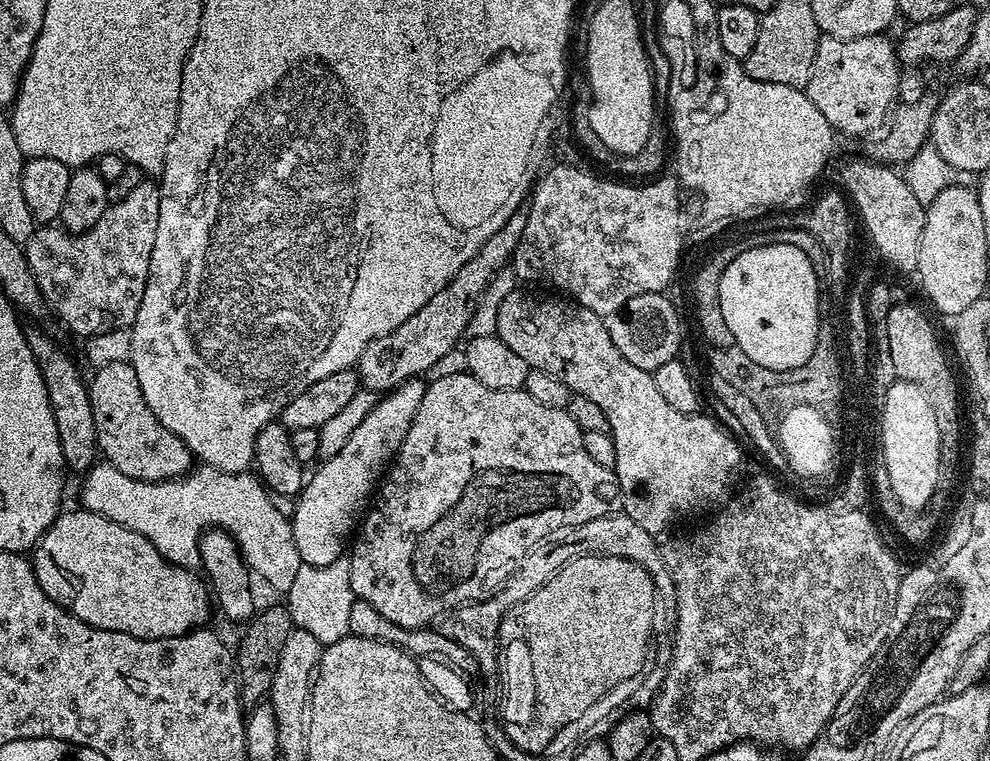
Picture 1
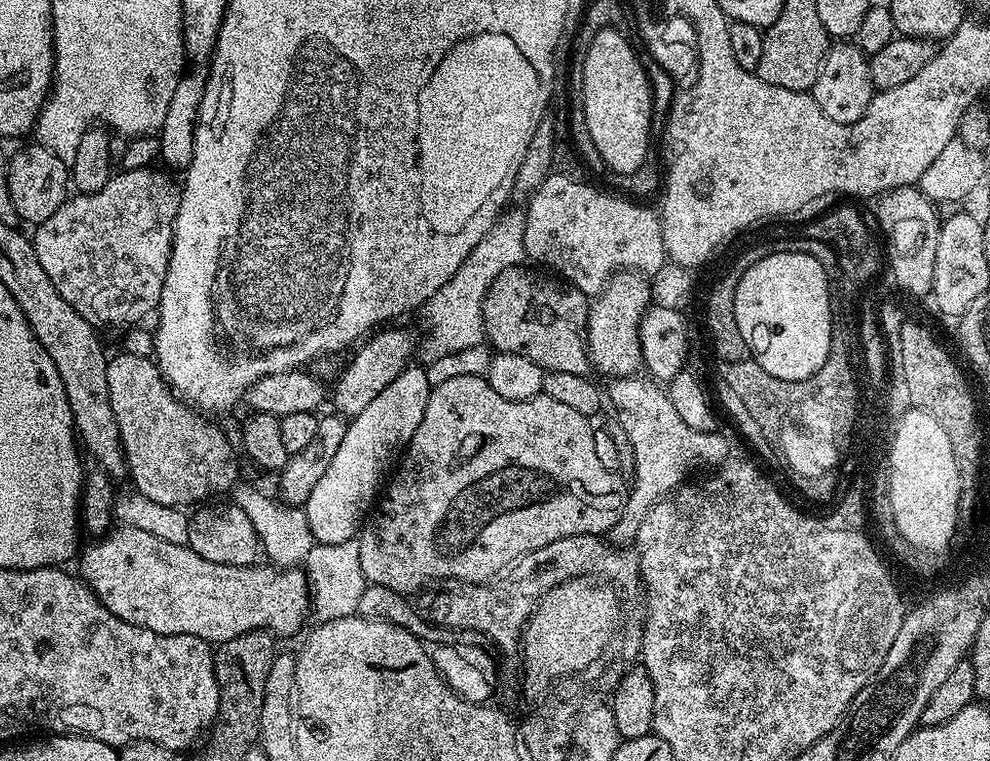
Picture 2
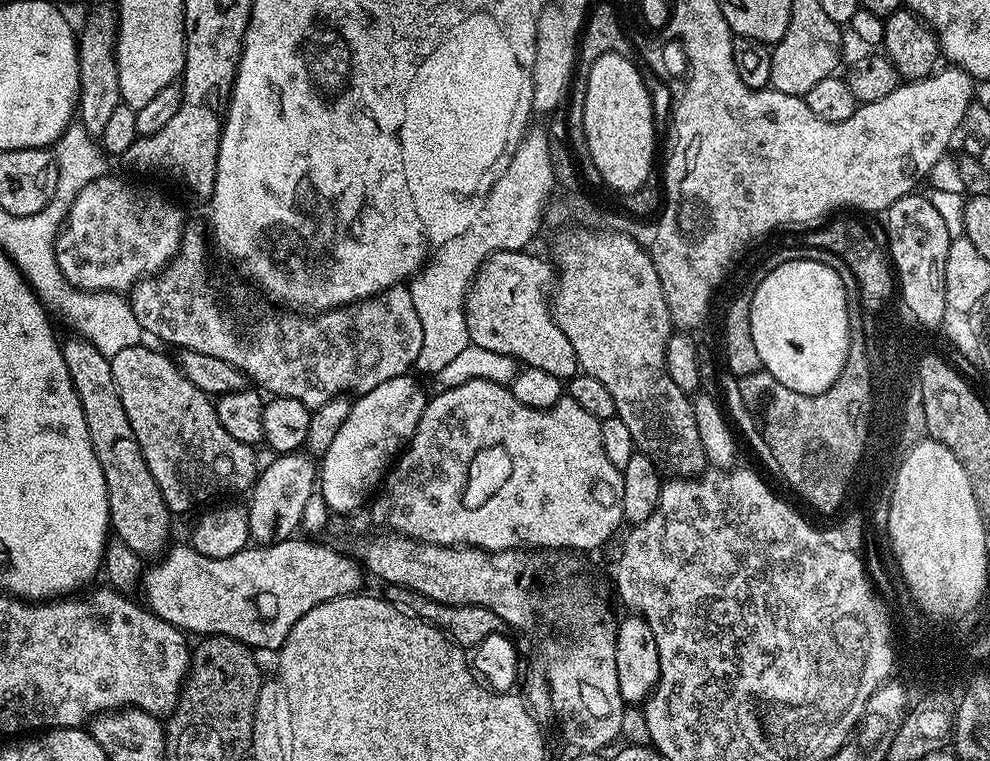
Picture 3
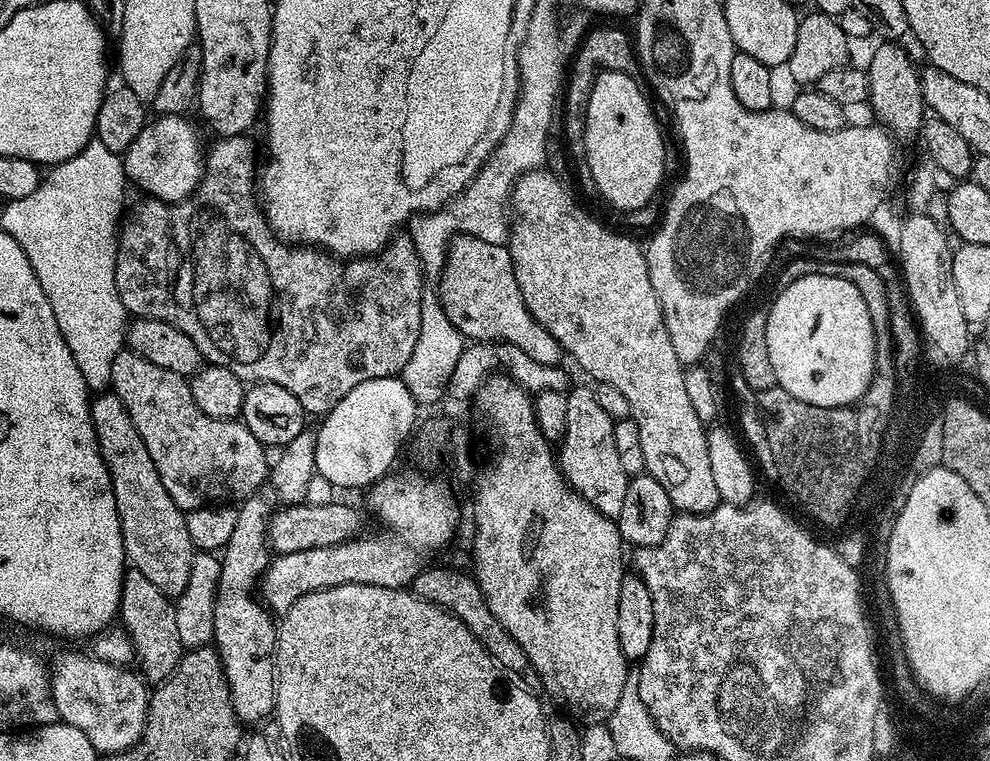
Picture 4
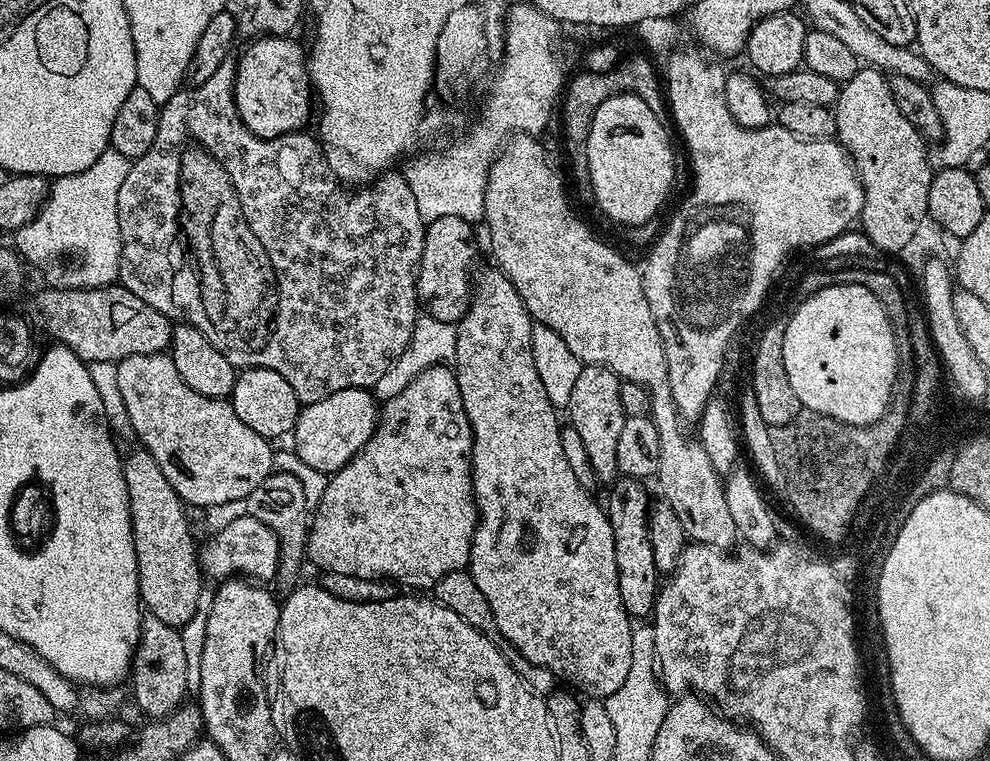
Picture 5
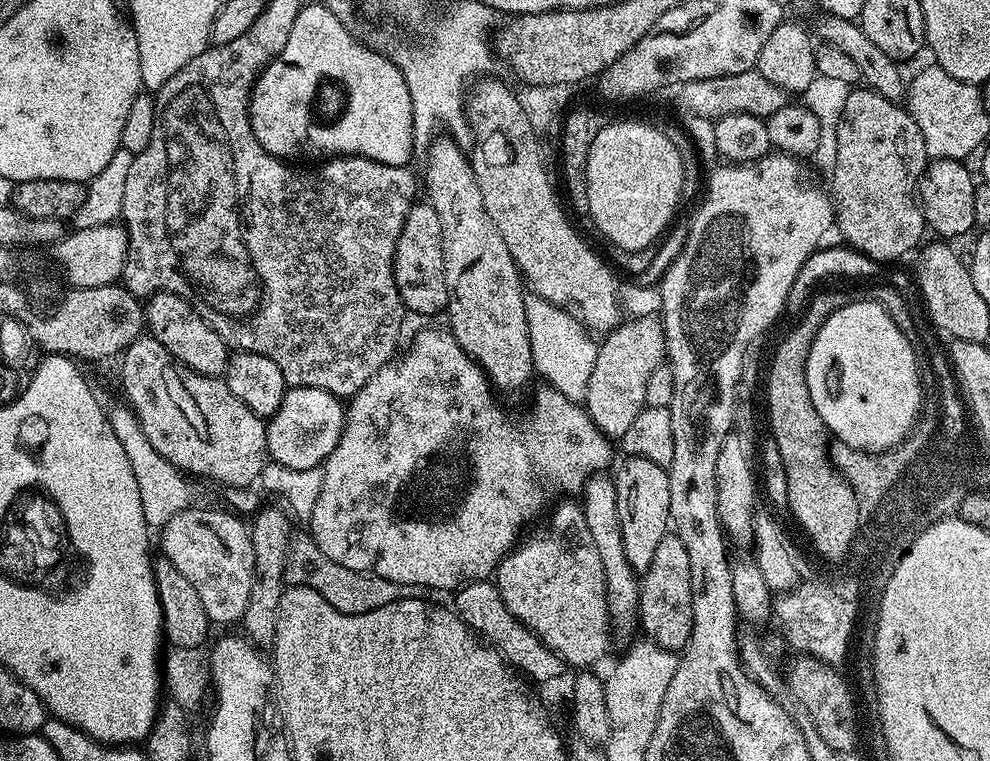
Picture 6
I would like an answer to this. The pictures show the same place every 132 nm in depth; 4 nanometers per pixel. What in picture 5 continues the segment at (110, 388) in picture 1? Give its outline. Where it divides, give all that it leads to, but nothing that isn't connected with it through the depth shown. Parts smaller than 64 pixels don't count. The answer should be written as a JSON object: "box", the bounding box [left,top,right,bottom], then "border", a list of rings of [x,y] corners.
{"box":[116,352,274,508],"border":[[[164,352],[154,354],[134,354],[130,358],[116,364],[118,370],[118,390],[122,394],[122,402],[126,402],[126,414],[130,414],[130,426],[135,439],[162,466],[162,474],[166,474],[166,482],[174,486],[185,505],[196,508],[216,508],[219,504],[242,502],[274,471],[273,445],[262,434],[254,434],[238,414],[234,414],[231,403],[227,399],[215,400],[198,394],[198,390],[190,390],[186,382],[182,382],[182,374],[174,370],[171,355]]]}

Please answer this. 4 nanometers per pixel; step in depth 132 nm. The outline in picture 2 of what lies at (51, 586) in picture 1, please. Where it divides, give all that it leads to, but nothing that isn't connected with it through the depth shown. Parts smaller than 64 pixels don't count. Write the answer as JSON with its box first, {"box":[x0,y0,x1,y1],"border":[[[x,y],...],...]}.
{"box":[78,527,310,646],"border":[[[117,527],[108,533],[107,536],[92,542],[88,549],[81,551],[78,556],[80,560],[79,575],[85,584],[92,589],[92,592],[98,599],[100,604],[106,606],[106,610],[110,610],[110,614],[114,614],[118,618],[122,618],[126,622],[130,622],[136,628],[145,628],[146,630],[154,630],[154,634],[194,634],[198,638],[207,640],[209,644],[215,646],[226,642],[230,638],[234,638],[243,632],[253,632],[259,628],[263,628],[266,632],[271,632],[273,637],[292,636],[304,624],[304,619],[310,616],[310,585],[308,578],[299,567],[281,568],[273,566],[271,563],[255,562],[246,565],[228,565],[222,562],[210,562],[196,554],[194,550],[187,544],[175,544],[174,542],[166,542],[166,538],[154,538],[154,534],[146,534],[146,530],[138,530],[137,528]]]}

